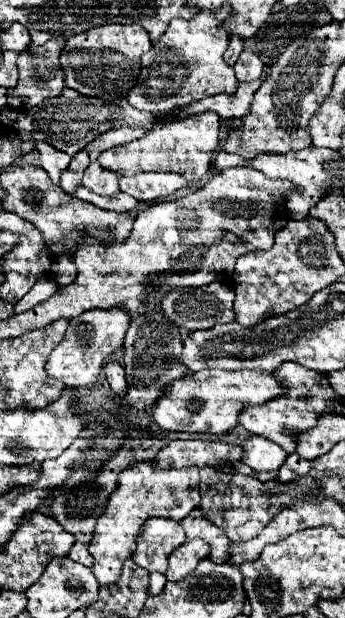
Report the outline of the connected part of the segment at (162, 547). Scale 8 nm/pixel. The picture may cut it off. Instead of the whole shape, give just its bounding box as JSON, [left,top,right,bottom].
[131,518,187,574]

